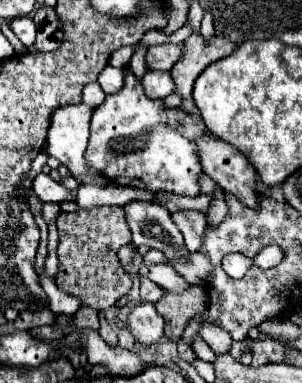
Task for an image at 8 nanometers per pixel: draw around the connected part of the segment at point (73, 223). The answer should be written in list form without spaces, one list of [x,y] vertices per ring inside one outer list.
[[[103,205],[91,209],[77,209],[57,217],[59,229],[59,273],[57,287],[81,301],[81,307],[107,309],[113,307],[131,289],[131,279],[117,259],[119,247],[131,243],[123,206]]]

